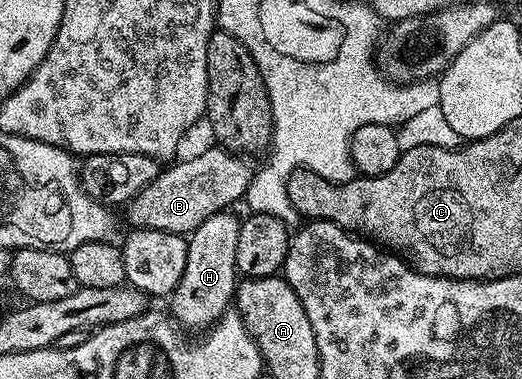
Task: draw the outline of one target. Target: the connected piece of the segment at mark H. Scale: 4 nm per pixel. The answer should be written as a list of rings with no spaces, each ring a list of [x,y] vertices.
[[[233,211],[216,213],[211,219],[203,219],[195,231],[188,234],[187,267],[183,267],[183,279],[171,294],[171,316],[182,330],[204,331],[213,328],[221,316],[230,312],[239,284],[235,251],[239,247],[239,229],[242,218]]]

